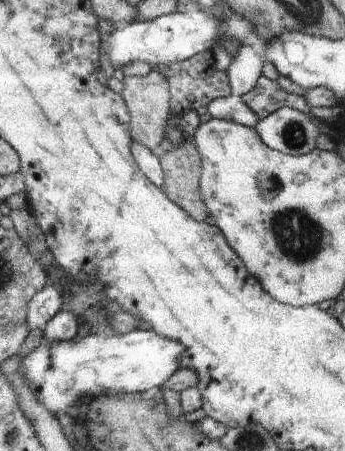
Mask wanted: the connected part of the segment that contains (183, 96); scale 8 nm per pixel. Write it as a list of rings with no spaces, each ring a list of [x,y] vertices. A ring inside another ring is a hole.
[[[210,51],[200,52],[182,62],[160,64],[155,69],[170,80],[173,121],[177,115],[181,118],[187,111],[196,110],[202,105],[208,106],[214,99],[231,93],[226,71],[215,67],[214,55]]]

